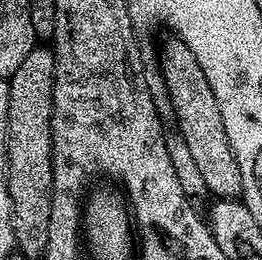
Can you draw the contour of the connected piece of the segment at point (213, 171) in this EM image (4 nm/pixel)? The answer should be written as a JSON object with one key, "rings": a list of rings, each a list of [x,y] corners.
{"rings":[[[178,38],[170,39],[159,48],[157,72],[167,88],[170,111],[175,111],[175,124],[179,127],[176,128],[177,134],[185,138],[185,146],[189,146],[189,155],[205,178],[208,193],[215,198],[238,197],[245,183],[245,174],[237,166],[237,158],[229,146],[221,106],[217,106],[213,86],[209,86],[209,78],[205,78],[205,70],[201,70],[201,62],[197,62],[193,50],[189,50],[189,46]]]}

